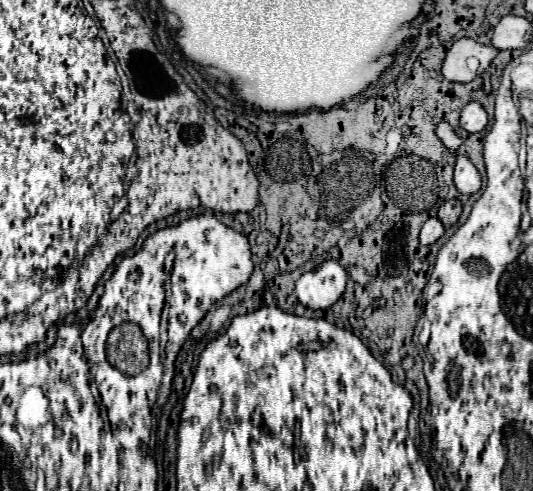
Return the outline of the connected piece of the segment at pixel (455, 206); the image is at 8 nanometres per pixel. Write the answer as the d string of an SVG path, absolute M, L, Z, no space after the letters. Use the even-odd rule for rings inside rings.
M452 199L452 201L446 201L440 211L438 211L438 219L444 223L444 227L452 227L458 217L462 213L462 203L458 199Z

